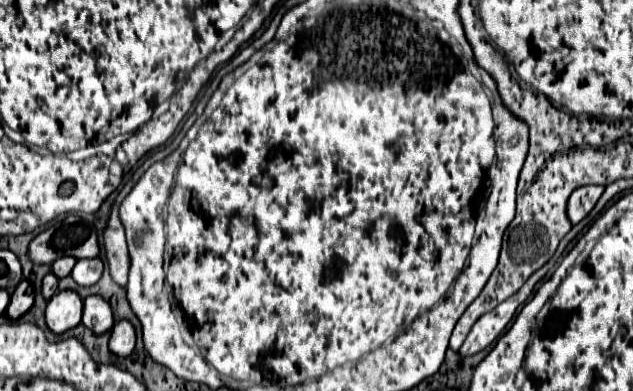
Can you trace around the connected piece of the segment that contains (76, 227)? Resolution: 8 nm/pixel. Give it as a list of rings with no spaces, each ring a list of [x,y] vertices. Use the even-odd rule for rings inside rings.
[[[76,214],[52,220],[28,244],[28,258],[34,264],[52,264],[60,256],[74,256],[76,260],[96,258],[98,252],[98,236],[92,222]]]

